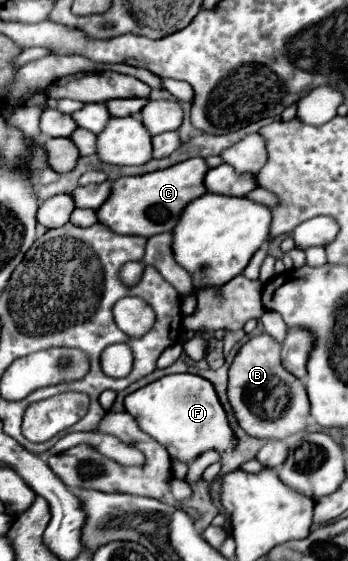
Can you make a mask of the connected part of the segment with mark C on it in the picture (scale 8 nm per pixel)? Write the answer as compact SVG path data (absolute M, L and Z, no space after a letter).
M192 158L166 170L156 170L142 176L118 178L112 186L110 198L98 208L98 220L118 234L134 234L150 238L154 234L172 232L172 228L178 224L182 216L182 210L192 200L206 194L204 186L206 172L208 172L206 160Z

